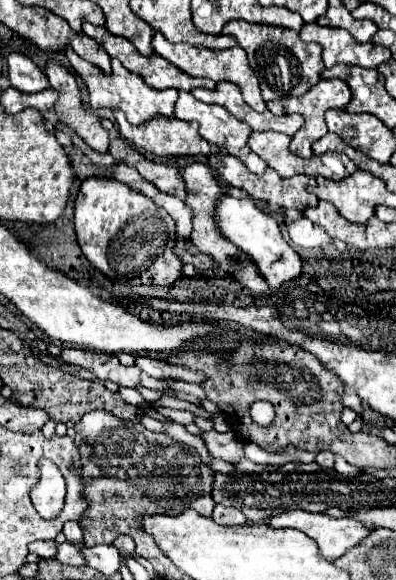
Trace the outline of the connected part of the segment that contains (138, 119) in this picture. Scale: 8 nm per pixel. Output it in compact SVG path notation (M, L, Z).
M71 48L65 50L73 70L81 76L81 80L85 82L87 86L87 92L89 92L89 106L95 110L95 108L109 108L109 110L123 110L127 120L133 124L133 126L141 126L143 122L149 122L151 118L159 118L159 116L165 116L165 118L175 118L175 102L179 98L177 90L175 88L167 88L167 90L153 90L151 86L147 86L137 74L129 72L125 66L121 66L119 60L111 60L111 66L113 66L113 74L111 76L105 76L97 66L93 66L91 62L83 60L81 56L77 56Z

